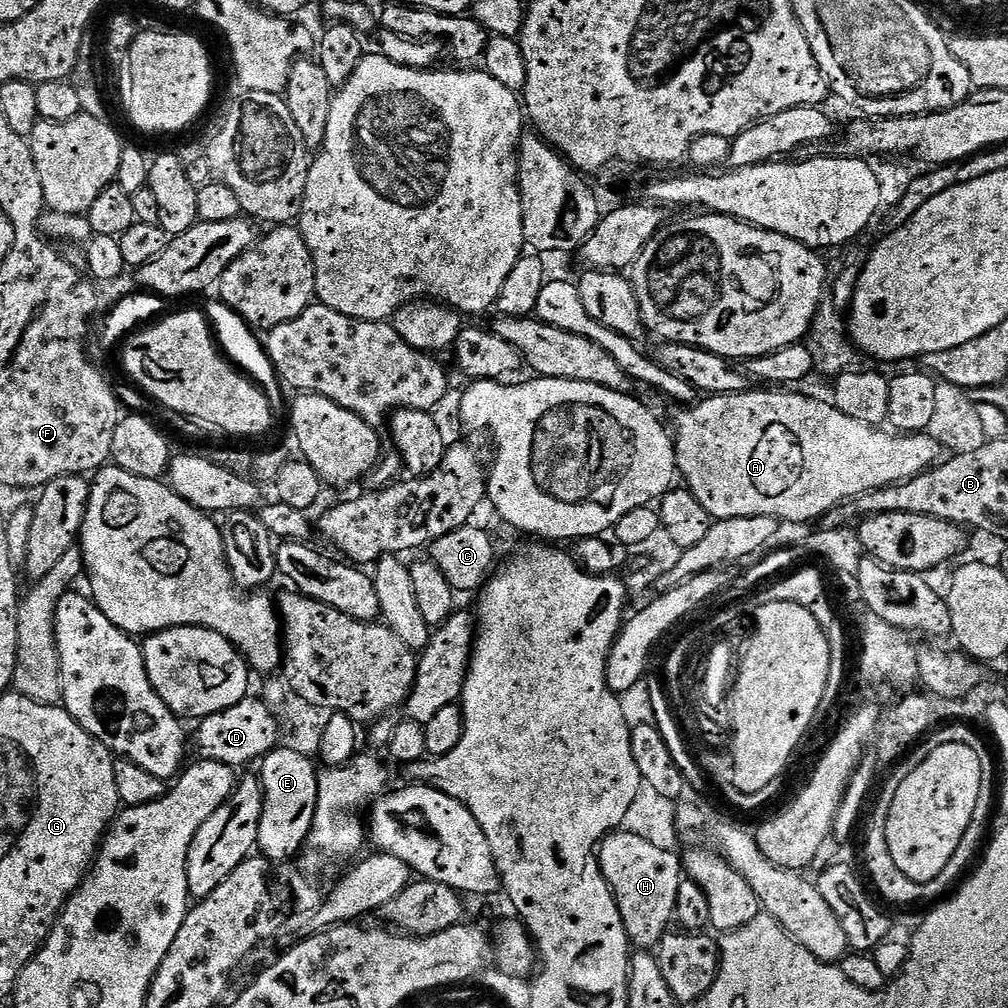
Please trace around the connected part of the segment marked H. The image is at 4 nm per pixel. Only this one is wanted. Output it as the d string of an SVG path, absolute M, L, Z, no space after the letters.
M617 830L600 841L598 859L622 914L631 947L636 950L655 949L669 931L668 923L671 925L674 920L678 886L682 879L681 857L675 851L657 848L638 834Z

